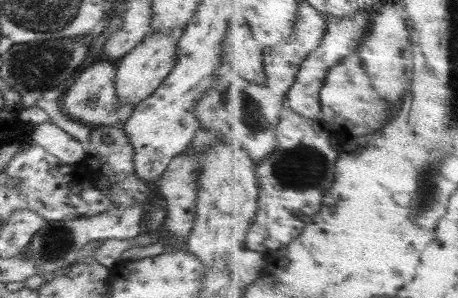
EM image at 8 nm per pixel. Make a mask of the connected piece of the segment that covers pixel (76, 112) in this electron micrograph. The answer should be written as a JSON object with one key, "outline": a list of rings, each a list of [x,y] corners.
{"outline":[[[98,59],[92,64],[82,68],[78,75],[65,86],[65,92],[59,100],[62,113],[70,119],[82,123],[89,128],[96,126],[107,126],[125,121],[135,110],[137,103],[122,104],[115,90],[116,64],[110,60]]]}

